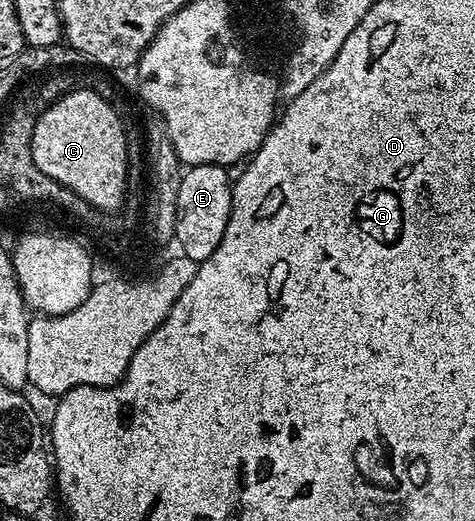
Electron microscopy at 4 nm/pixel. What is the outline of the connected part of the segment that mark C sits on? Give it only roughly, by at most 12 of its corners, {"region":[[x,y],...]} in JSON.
{"region":[[75,88],[33,122],[34,164],[97,211],[127,188],[121,111]]}

